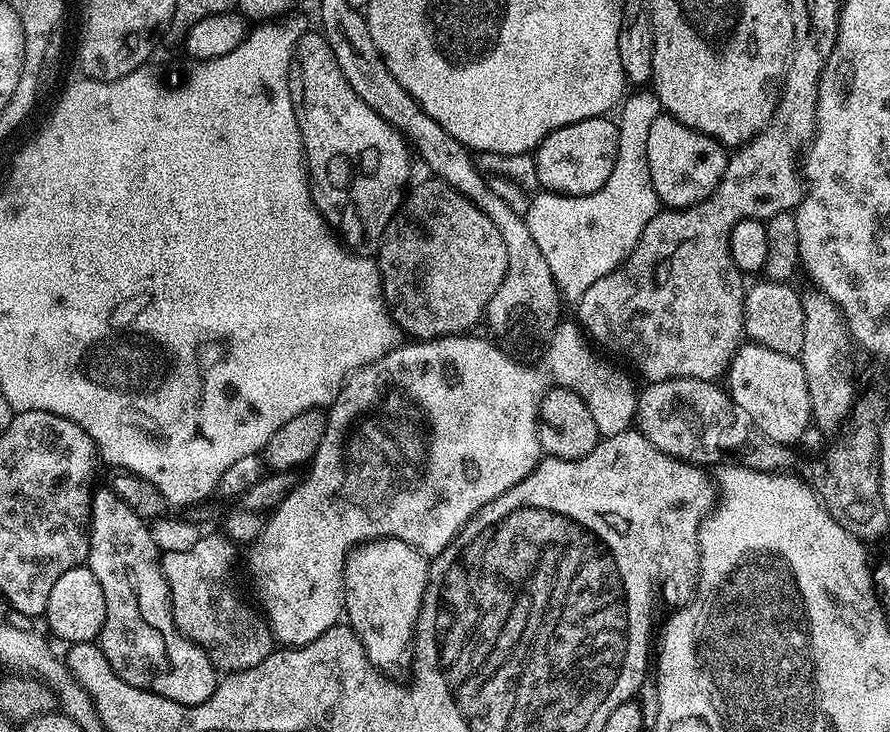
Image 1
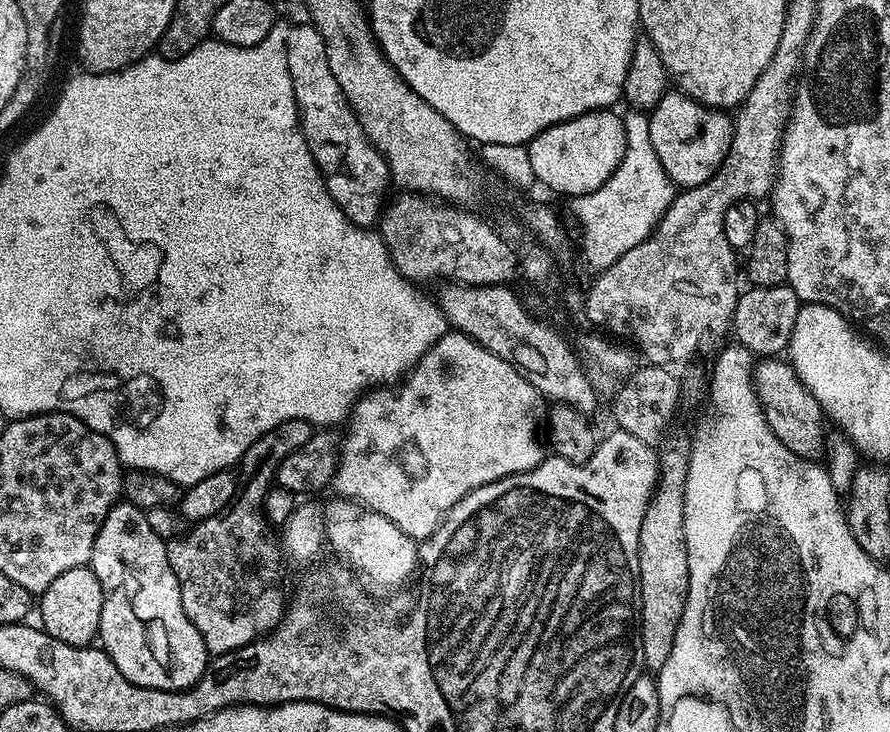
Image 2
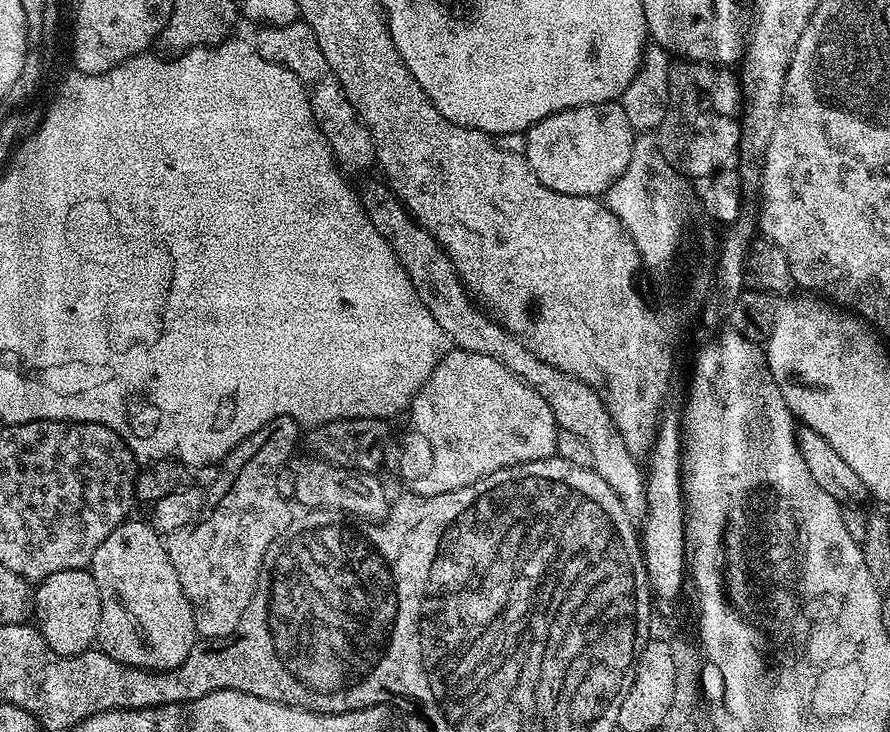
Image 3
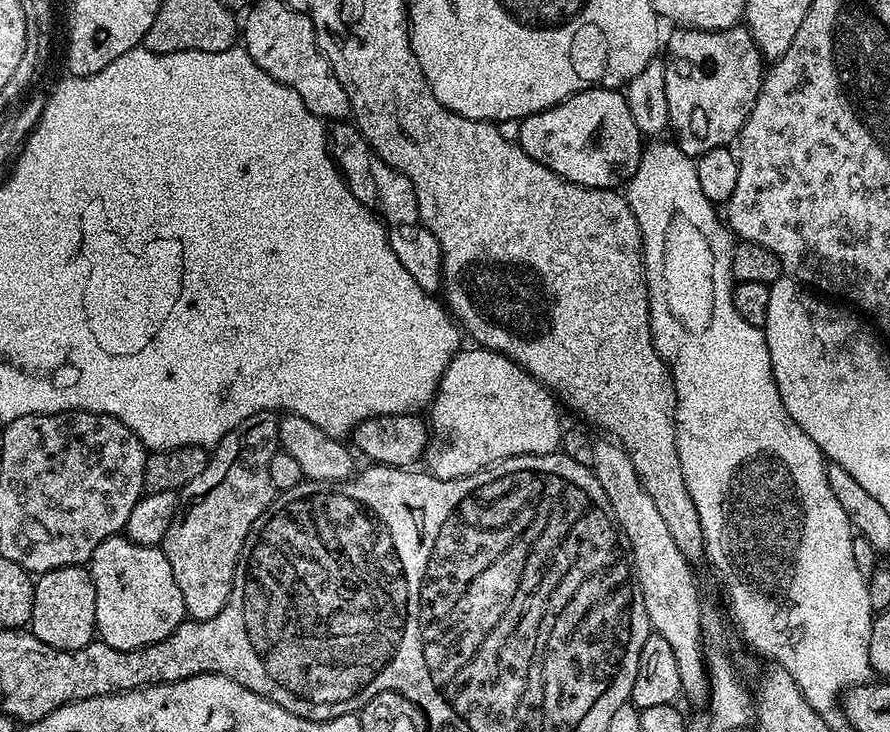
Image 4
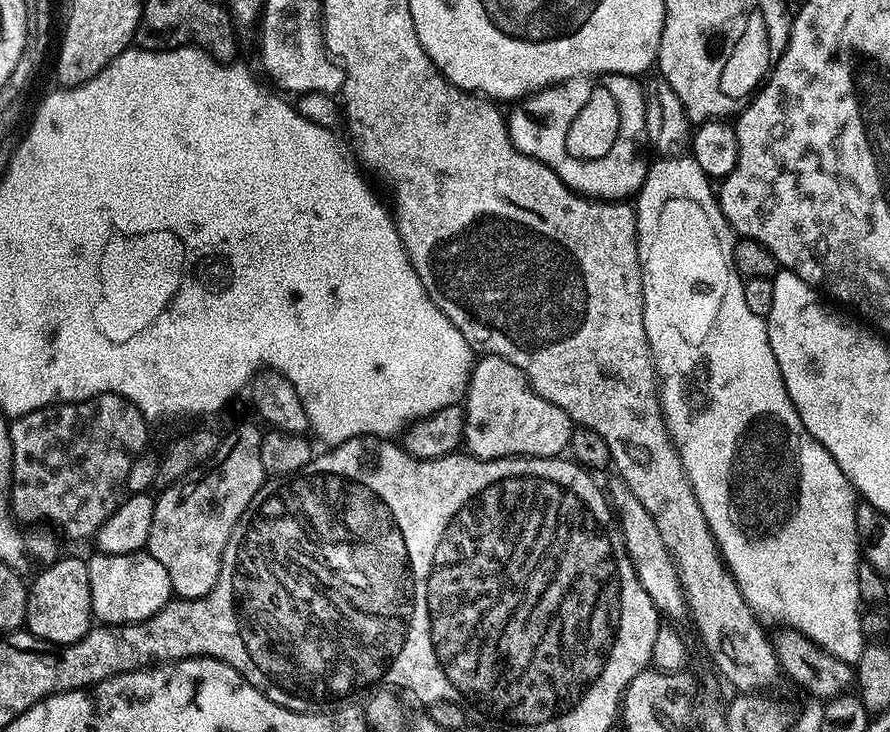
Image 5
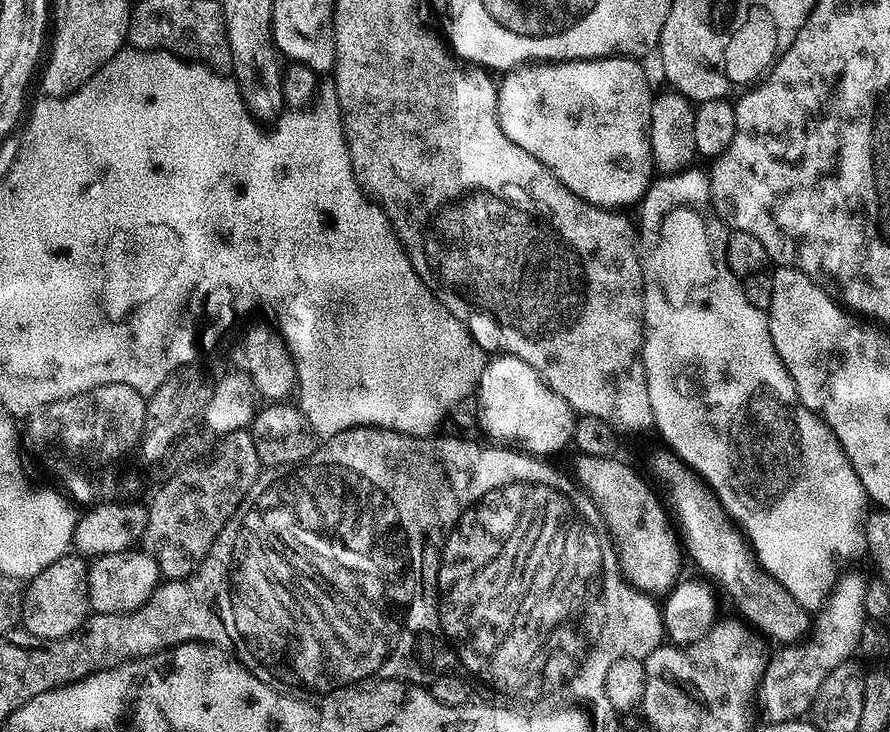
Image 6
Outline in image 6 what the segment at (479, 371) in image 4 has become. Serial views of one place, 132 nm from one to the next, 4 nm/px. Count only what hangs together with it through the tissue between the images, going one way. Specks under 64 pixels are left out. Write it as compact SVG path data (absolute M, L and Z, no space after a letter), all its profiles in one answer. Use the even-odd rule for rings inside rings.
M496 354L485 363L478 385L480 414L478 424L484 427L489 441L500 446L519 446L525 453L545 458L572 444L577 413L536 371L530 362Z

